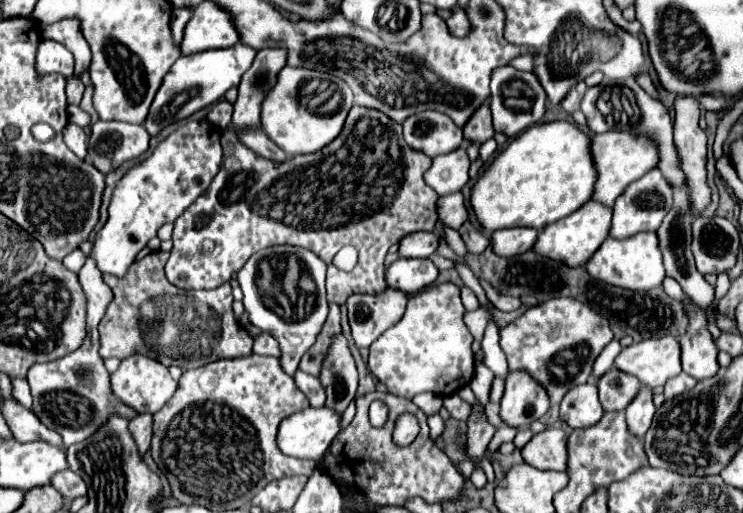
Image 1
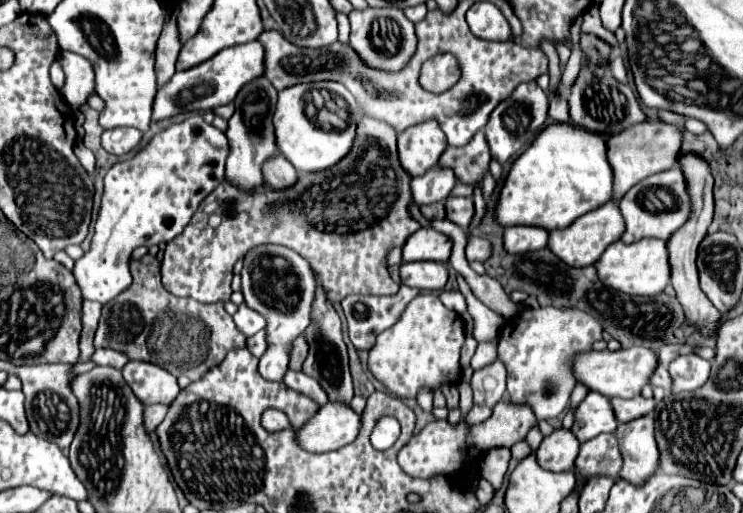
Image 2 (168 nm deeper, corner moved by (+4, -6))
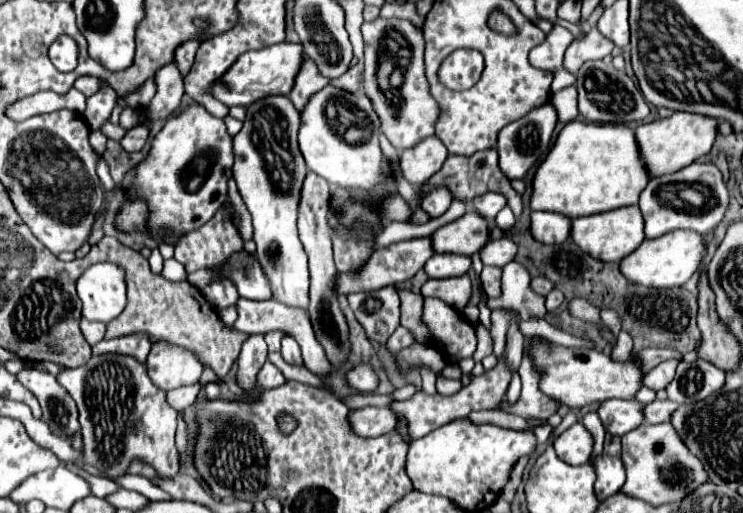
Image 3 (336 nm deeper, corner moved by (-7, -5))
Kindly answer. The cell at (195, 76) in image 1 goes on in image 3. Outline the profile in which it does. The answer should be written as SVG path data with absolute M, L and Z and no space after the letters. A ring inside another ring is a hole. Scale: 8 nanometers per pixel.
M281 42L269 48L251 50L243 54L229 72L223 74L213 86L215 98L229 106L251 106L255 100L263 96L287 96L295 84L295 72L299 72L299 64L303 64L303 44Z

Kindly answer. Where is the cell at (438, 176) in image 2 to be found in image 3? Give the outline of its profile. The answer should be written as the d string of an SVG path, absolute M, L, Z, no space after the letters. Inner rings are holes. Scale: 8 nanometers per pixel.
M433 188L429 196L425 196L425 200L421 202L421 208L427 212L429 218L439 218L441 214L447 212L449 206L451 206L451 194L447 188Z

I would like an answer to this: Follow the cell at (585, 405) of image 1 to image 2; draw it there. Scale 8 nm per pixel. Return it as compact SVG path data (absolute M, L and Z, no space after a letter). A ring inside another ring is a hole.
M588 393L584 401L574 411L574 425L572 433L578 441L588 441L600 433L614 431L618 425L610 401L600 397L600 393Z

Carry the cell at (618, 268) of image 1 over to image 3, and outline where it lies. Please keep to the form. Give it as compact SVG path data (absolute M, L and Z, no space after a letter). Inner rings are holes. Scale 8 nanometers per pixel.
M673 230L655 240L643 240L643 244L621 260L621 272L633 284L649 288L675 288L683 286L699 268L707 252L707 240L691 230Z

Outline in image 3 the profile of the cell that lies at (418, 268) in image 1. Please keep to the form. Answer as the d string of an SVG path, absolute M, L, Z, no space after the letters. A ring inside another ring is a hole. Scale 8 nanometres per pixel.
M435 254L425 264L425 272L429 274L429 278L463 276L469 268L471 268L469 256L451 256L451 254Z

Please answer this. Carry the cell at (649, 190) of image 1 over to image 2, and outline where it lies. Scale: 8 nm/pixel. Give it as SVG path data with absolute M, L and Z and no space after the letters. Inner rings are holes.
M674 167L674 169L660 171L660 173L646 177L620 199L618 207L626 221L624 237L620 237L624 243L634 243L642 237L658 237L666 241L686 221L690 213L690 199L688 199L686 183L684 183L680 169Z

